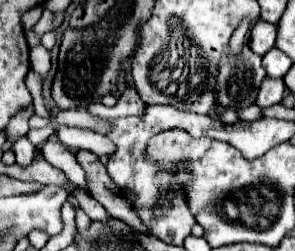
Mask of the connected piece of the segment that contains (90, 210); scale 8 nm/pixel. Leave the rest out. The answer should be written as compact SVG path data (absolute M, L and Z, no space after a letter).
M77 187L77 189L73 189L73 193L77 195L83 211L85 211L93 221L95 221L95 219L109 219L109 213L101 207L101 203L97 203L93 197L89 197L83 189Z

